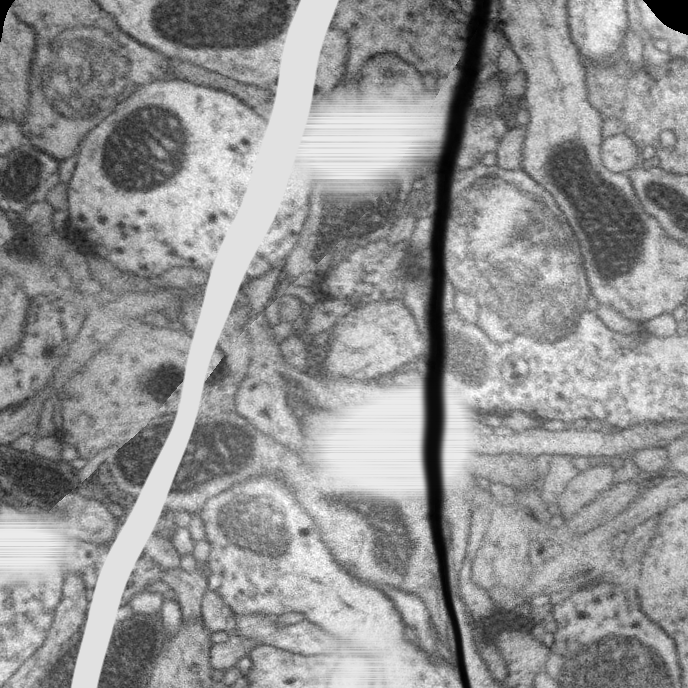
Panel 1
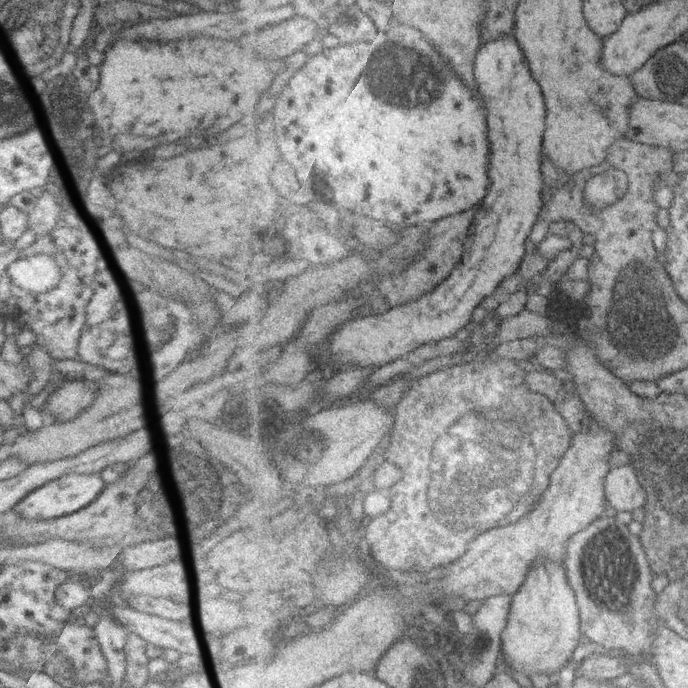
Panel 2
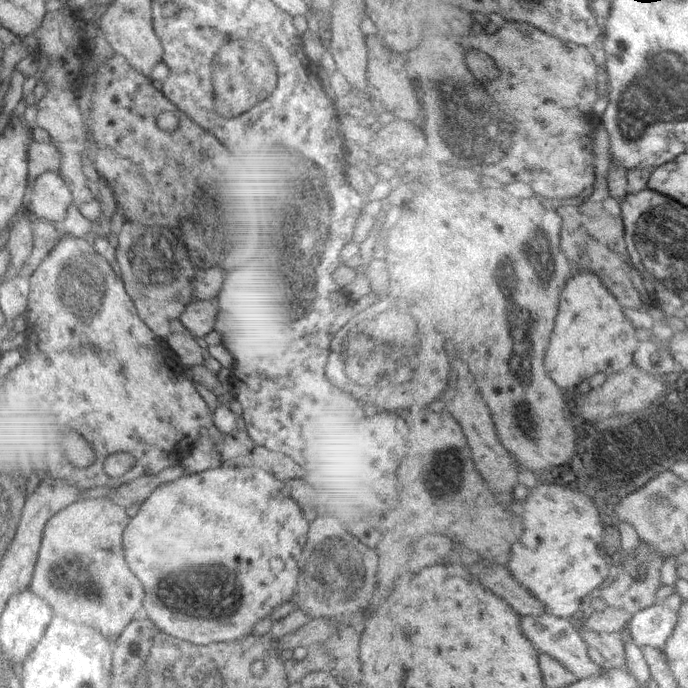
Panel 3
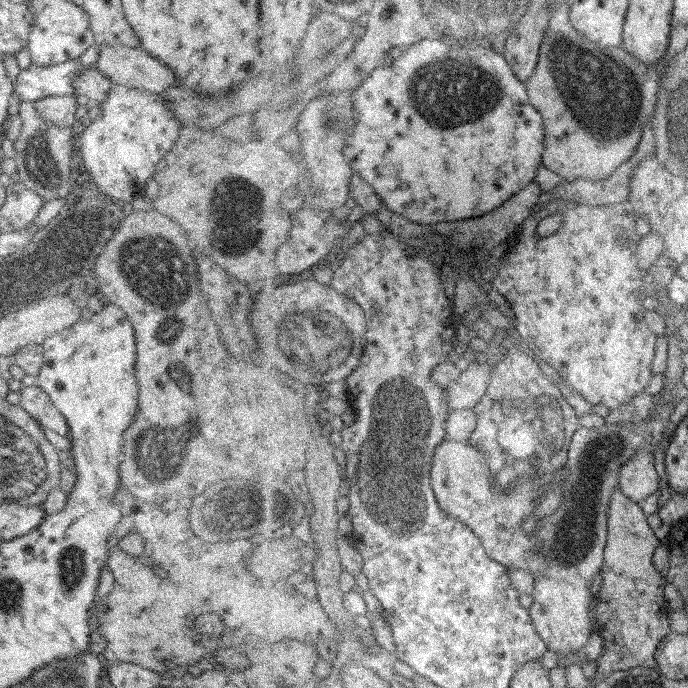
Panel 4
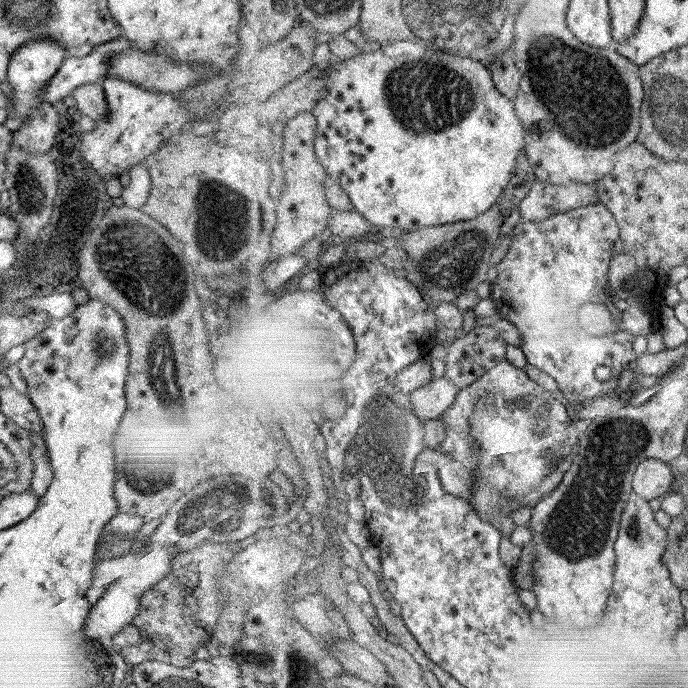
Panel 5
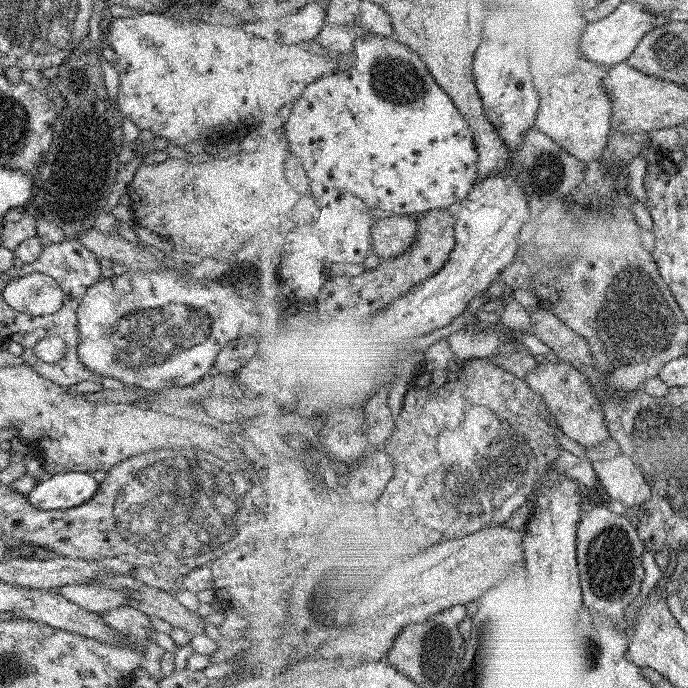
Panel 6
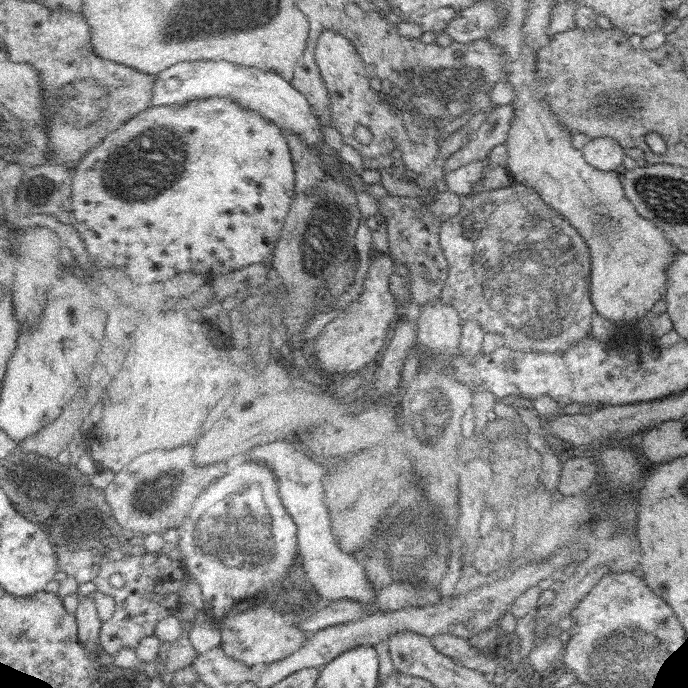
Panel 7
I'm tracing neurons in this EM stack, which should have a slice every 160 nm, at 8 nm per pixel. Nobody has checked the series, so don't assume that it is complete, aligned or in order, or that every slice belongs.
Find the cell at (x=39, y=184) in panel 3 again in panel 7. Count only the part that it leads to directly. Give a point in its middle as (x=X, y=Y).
(x=603, y=151)

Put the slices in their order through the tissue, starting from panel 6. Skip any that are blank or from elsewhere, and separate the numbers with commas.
6, 2, 7, 1, 5, 4, 3

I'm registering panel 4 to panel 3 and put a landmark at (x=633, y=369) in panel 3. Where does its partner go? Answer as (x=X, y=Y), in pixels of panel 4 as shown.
(x=52, y=342)

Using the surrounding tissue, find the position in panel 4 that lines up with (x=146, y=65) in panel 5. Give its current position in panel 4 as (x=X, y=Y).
(x=159, y=60)

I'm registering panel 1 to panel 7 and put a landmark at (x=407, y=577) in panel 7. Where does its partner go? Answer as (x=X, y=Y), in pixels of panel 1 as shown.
(x=428, y=582)

